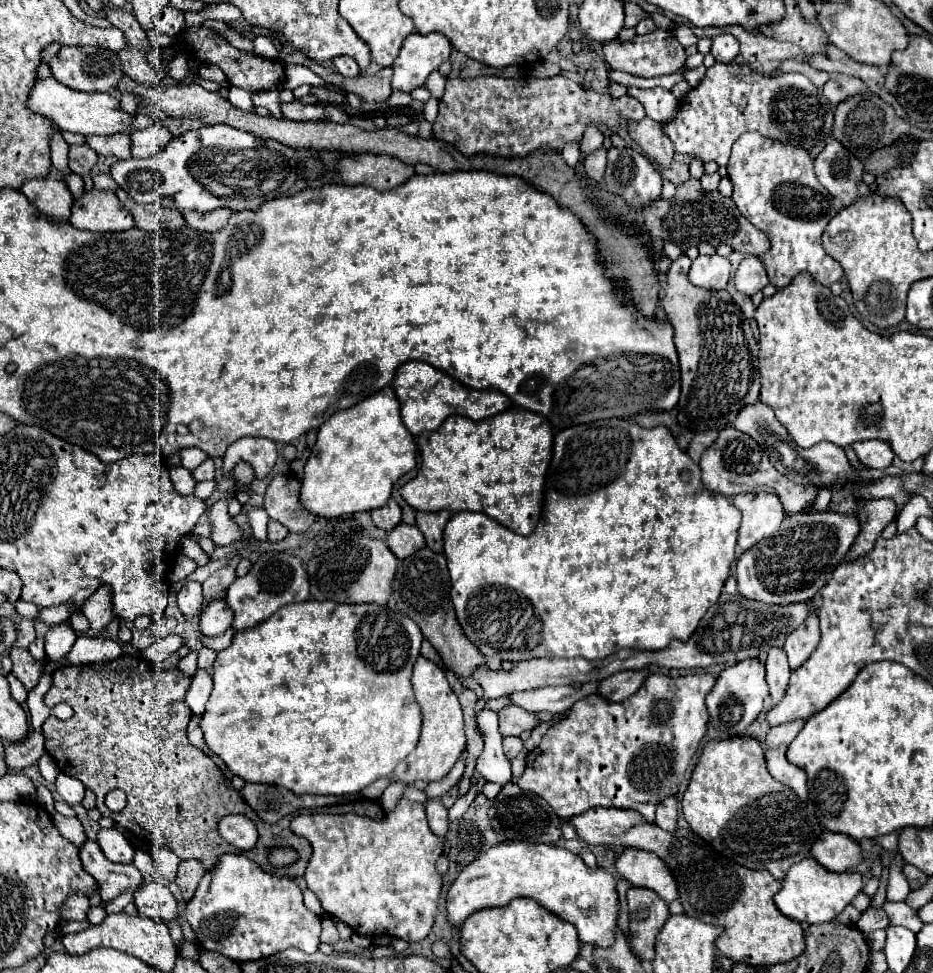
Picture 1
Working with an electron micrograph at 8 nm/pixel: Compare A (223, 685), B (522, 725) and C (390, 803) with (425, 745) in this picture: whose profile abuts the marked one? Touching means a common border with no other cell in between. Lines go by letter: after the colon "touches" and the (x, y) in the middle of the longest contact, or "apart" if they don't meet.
A: touches (420, 714)
B: apart
C: touches (403, 782)

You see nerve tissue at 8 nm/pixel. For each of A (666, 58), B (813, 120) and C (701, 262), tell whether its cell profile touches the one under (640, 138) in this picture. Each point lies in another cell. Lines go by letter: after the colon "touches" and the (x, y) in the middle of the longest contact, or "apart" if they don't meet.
A: apart
B: touches (668, 138)
C: apart

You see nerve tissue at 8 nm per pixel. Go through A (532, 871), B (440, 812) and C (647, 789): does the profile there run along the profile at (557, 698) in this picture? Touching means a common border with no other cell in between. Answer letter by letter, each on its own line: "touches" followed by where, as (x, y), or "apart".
A: apart
B: apart
C: touches (580, 700)

